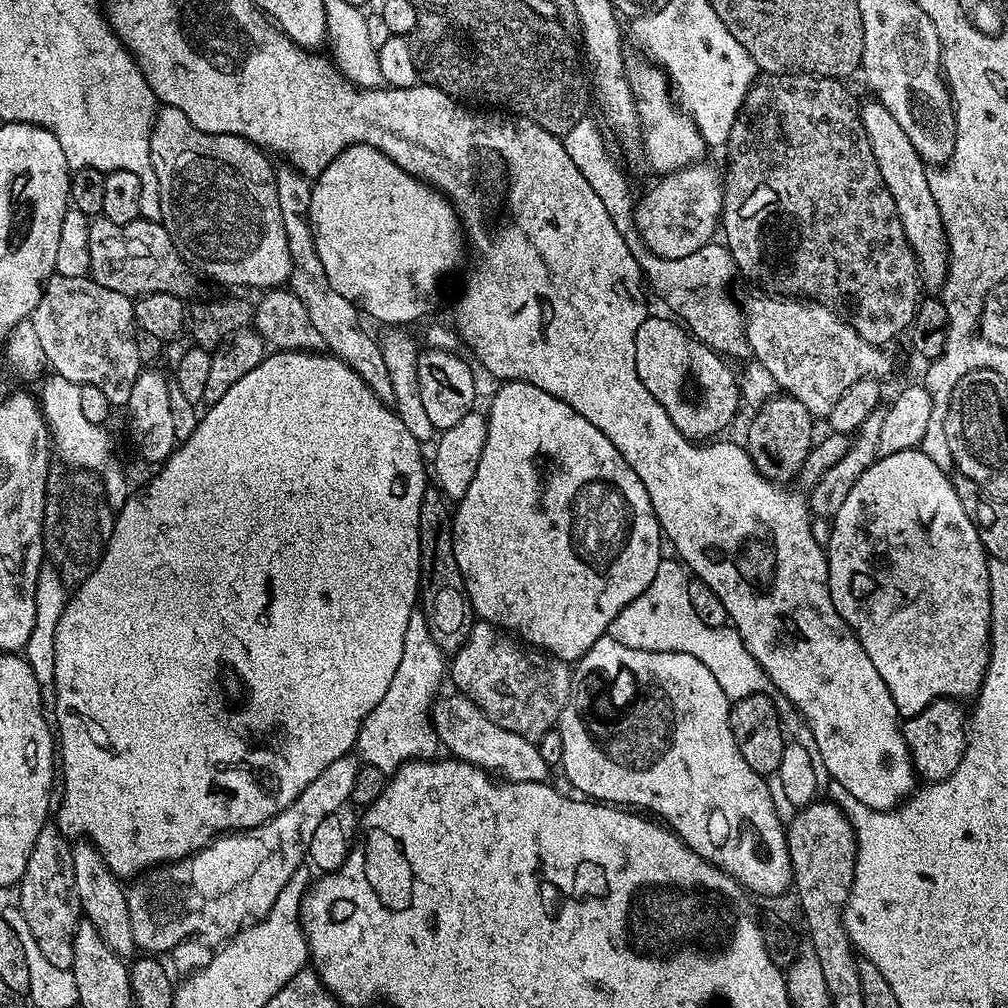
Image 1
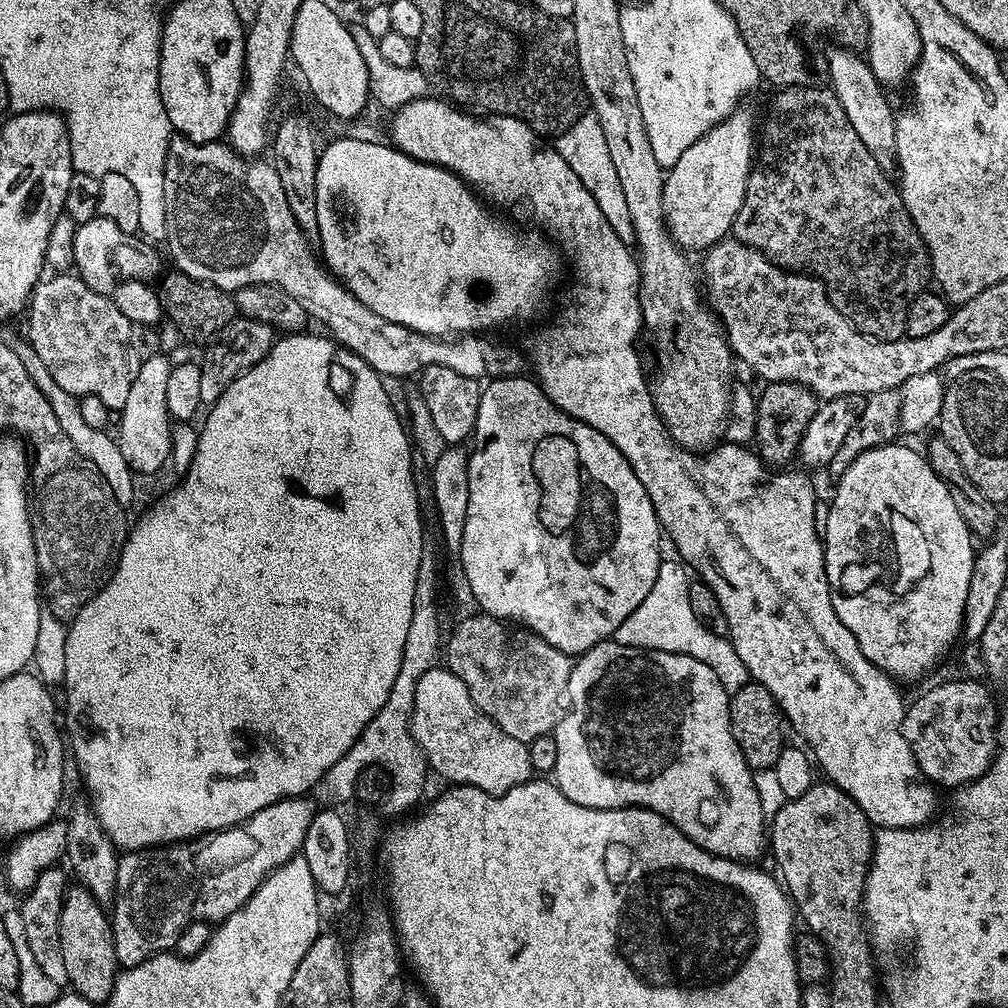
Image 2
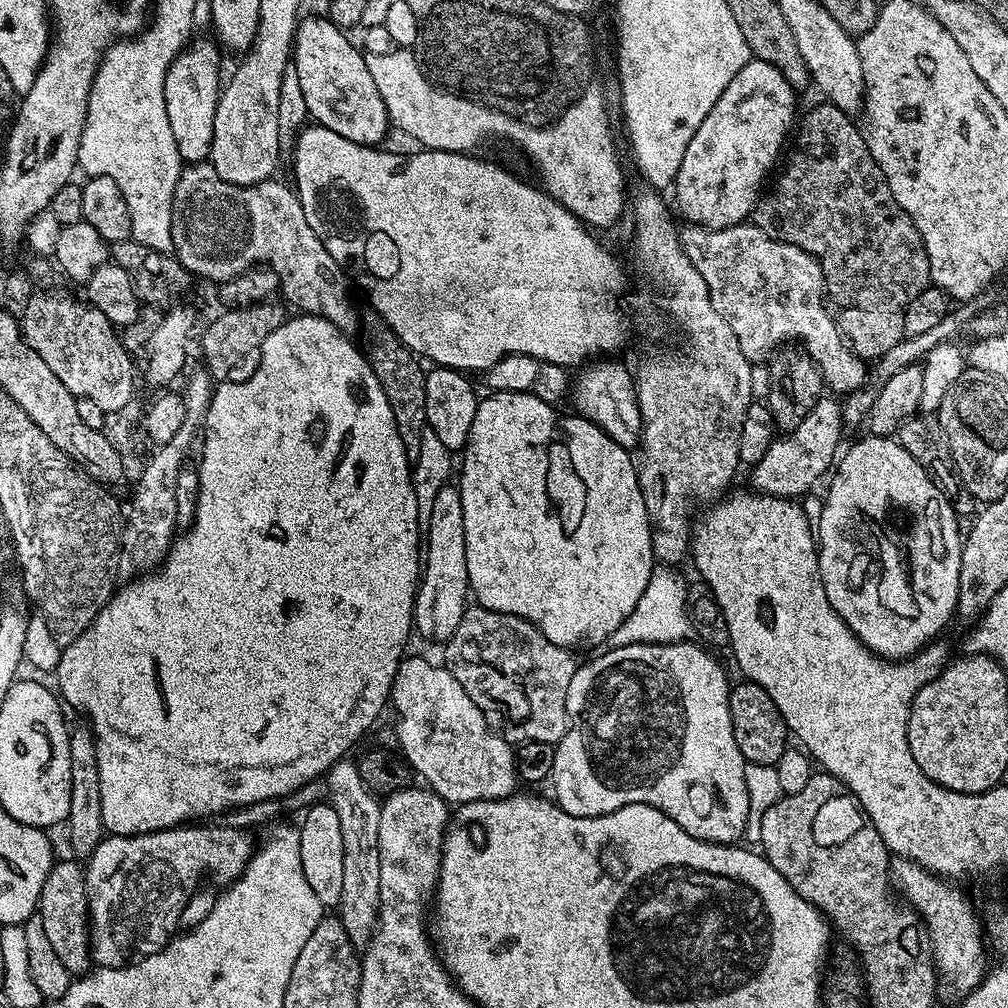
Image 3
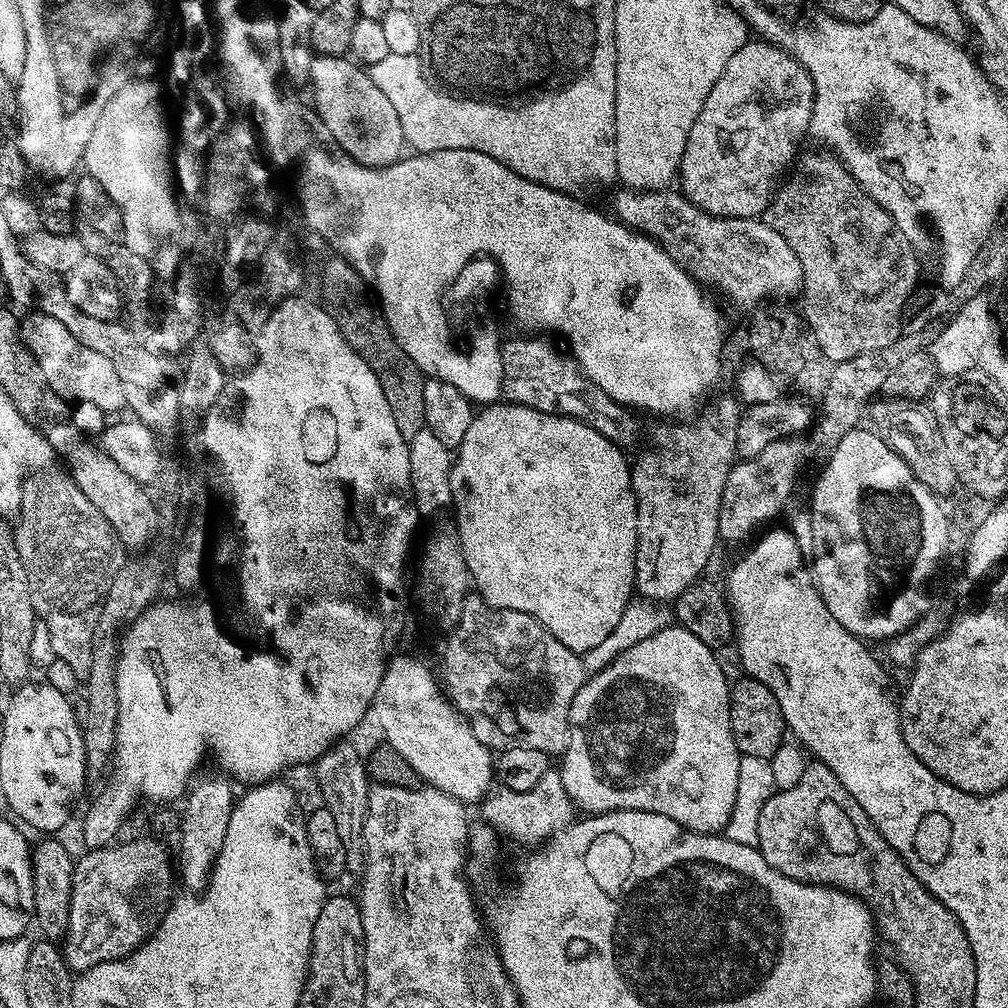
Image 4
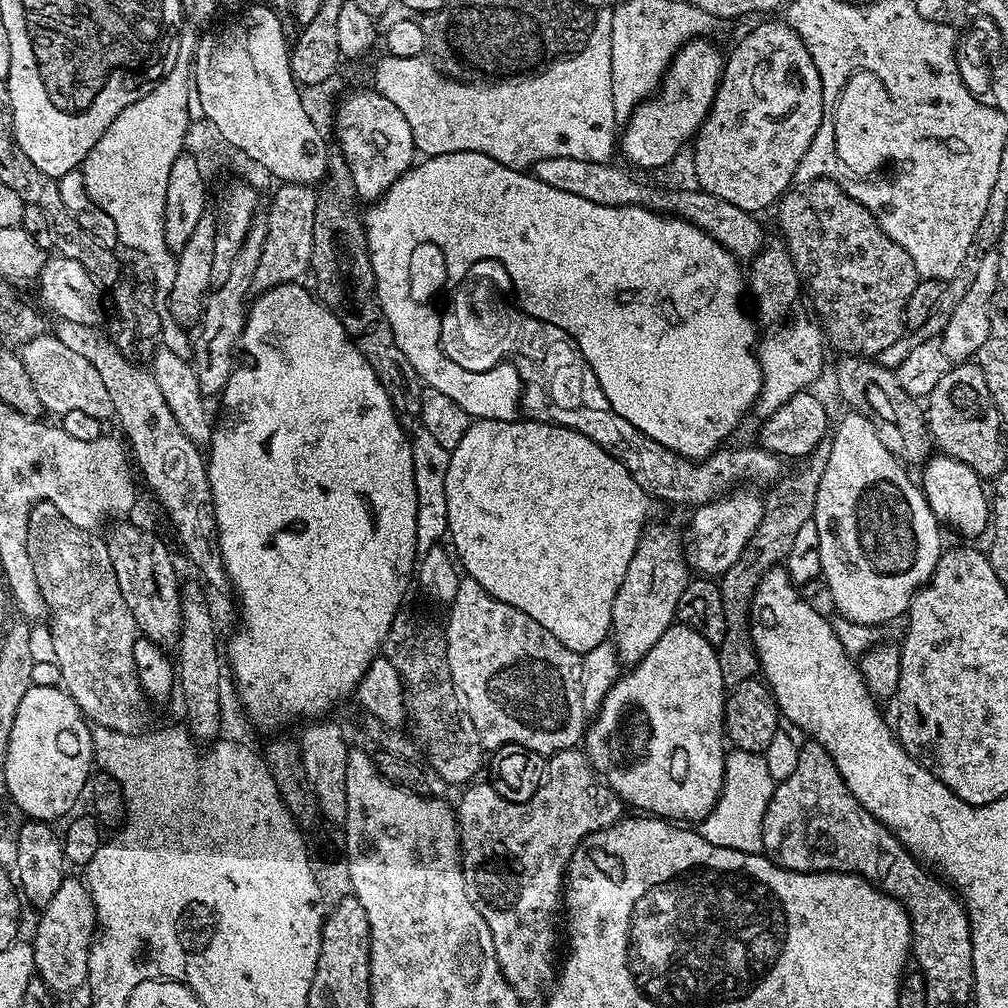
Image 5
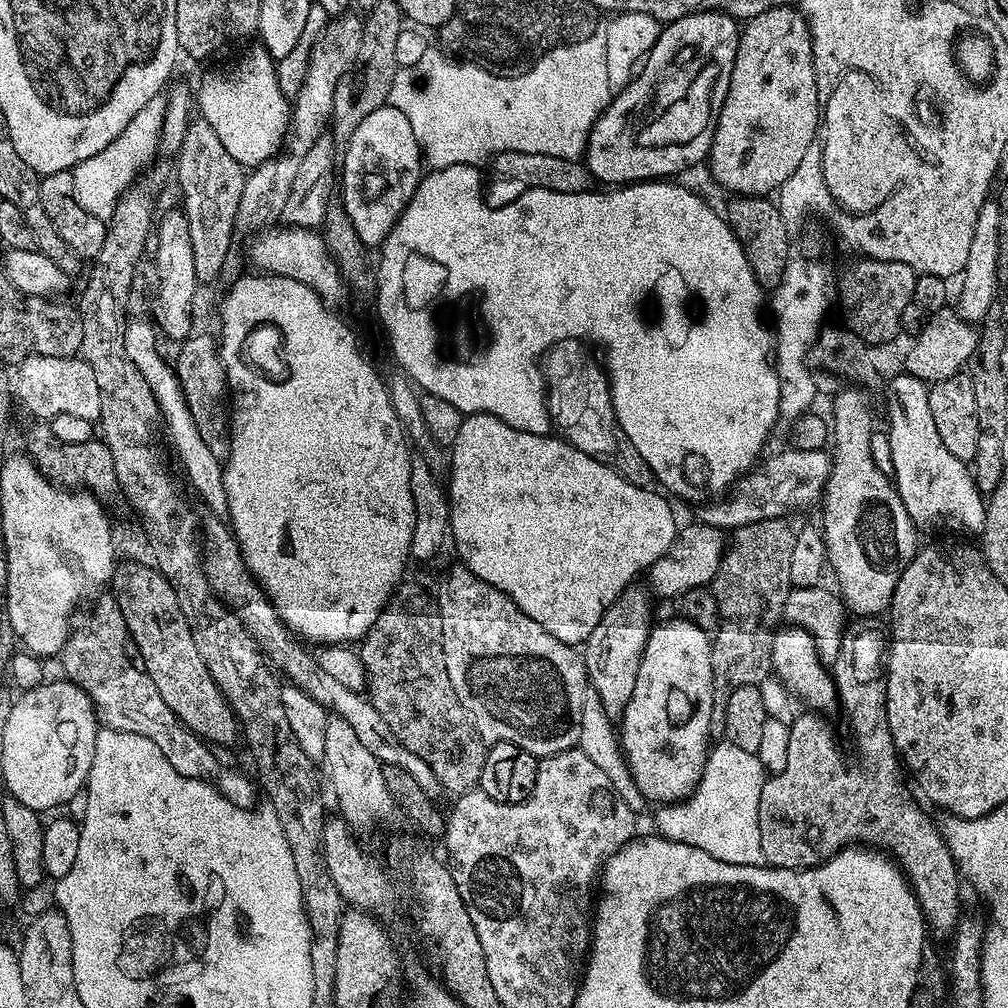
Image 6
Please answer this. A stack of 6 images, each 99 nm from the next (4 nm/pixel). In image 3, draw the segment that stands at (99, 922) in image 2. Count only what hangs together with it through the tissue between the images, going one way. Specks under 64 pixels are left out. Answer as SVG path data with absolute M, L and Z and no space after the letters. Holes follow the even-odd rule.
M57 859L42 885L38 919L58 954L58 962L66 966L69 974L84 974L93 967L90 921L88 919L88 891L84 881L84 868L75 859Z

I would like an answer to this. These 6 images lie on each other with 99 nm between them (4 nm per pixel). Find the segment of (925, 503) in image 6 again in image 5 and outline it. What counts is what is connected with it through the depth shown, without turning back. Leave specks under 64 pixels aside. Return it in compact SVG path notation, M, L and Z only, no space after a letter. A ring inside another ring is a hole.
M936 454L923 465L924 497L941 525L953 528L964 536L980 536L990 528L990 496L982 477L970 466L943 454Z

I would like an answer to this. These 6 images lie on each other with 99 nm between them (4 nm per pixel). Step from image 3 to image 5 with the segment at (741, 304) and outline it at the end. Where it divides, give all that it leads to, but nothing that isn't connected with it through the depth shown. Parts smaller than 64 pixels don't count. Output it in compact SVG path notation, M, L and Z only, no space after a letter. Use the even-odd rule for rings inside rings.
M548 158L532 165L530 172L546 182L546 186L554 186L554 190L562 190L566 194L578 194L578 198L586 198L586 202L598 202L598 206L638 206L679 216L681 220L688 220L710 234L710 238L714 238L737 258L755 257L765 247L766 235L753 213L738 210L738 206L730 206L730 202L695 187L655 188L652 184L643 184L631 176L631 171L623 172L614 165L612 162L582 162L582 158Z

